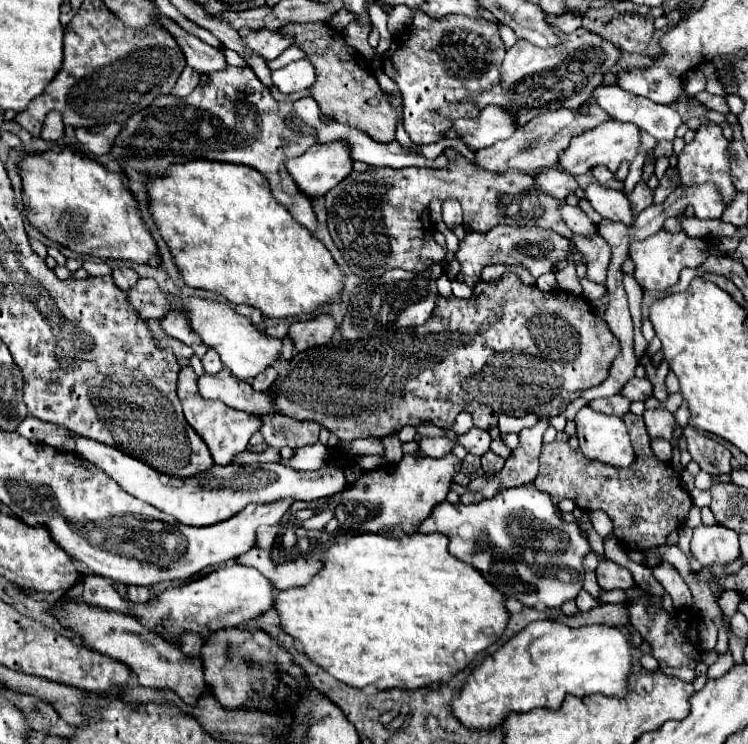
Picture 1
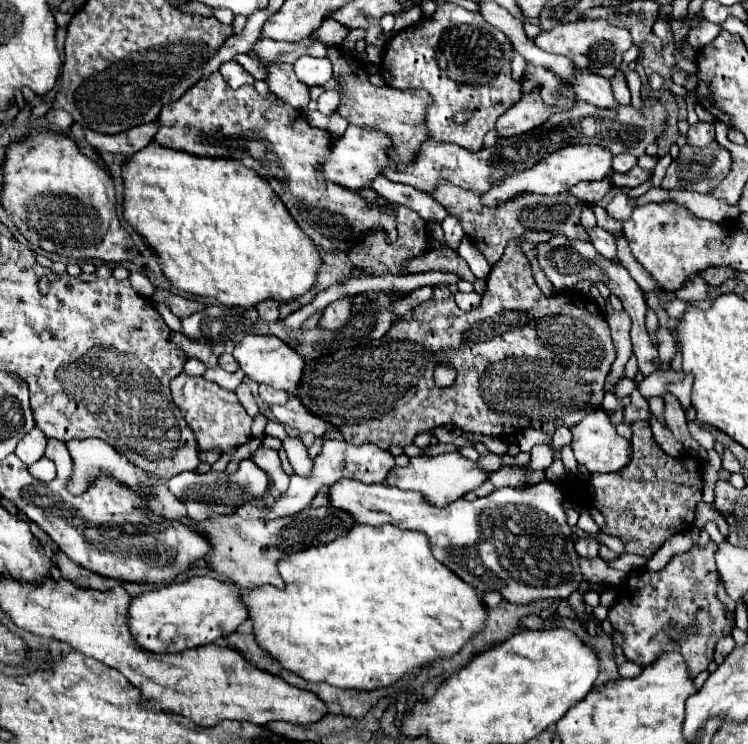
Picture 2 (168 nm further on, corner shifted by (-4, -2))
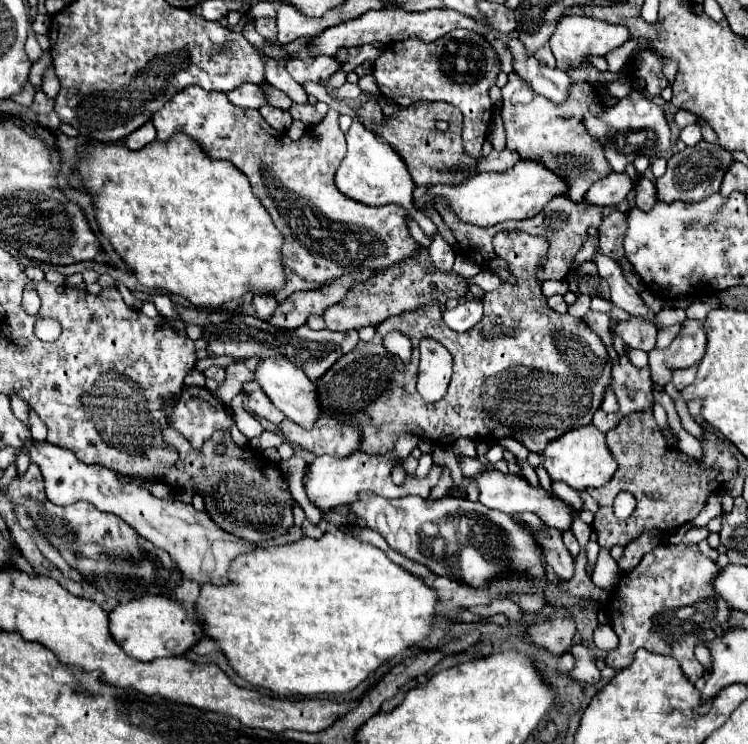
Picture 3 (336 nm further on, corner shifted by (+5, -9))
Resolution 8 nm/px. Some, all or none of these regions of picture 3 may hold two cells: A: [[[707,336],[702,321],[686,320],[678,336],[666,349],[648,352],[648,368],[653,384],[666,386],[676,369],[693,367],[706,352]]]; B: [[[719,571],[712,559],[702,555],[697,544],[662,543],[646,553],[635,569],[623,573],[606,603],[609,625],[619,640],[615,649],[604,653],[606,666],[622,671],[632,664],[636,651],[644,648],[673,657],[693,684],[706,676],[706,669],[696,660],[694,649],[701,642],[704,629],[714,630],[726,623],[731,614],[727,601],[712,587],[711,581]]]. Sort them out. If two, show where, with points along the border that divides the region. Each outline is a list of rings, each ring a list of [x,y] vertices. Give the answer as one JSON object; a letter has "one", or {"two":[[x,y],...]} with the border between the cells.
{"A":"one","B":"one"}

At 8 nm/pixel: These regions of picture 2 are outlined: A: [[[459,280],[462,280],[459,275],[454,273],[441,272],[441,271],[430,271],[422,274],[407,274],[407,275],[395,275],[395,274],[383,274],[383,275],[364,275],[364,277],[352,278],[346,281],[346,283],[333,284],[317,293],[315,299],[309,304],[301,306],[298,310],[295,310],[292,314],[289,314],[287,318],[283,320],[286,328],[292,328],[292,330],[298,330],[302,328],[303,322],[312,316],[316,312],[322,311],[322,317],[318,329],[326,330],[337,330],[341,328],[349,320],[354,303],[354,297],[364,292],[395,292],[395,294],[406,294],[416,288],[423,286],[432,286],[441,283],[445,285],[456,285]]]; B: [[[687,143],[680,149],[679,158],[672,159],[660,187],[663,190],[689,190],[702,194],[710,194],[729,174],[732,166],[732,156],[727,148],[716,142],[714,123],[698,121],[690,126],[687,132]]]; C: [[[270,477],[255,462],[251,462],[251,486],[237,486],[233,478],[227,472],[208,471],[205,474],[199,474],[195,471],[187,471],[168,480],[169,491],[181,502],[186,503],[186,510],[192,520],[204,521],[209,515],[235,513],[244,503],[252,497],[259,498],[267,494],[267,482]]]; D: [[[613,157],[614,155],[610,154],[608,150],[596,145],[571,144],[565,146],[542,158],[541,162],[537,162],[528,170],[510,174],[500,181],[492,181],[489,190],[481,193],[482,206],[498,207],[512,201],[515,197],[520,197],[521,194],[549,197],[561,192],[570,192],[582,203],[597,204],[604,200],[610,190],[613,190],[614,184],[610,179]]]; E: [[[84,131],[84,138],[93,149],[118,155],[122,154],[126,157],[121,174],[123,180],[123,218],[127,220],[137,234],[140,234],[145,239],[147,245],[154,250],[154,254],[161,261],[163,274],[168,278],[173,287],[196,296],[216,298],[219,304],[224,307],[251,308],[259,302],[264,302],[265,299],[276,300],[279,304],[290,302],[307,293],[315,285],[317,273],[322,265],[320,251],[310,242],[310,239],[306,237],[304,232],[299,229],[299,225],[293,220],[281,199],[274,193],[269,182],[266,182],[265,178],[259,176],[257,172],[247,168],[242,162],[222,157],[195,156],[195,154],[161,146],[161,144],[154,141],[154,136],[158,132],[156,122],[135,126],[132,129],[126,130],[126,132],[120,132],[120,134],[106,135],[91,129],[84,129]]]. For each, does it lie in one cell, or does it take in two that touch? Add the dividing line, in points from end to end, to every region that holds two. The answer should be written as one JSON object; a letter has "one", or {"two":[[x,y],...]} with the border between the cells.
{"A":{"two":[[354,296],[347,295],[336,298],[322,311]]},"B":{"two":[[715,141],[710,141],[702,146],[687,143]]},"C":"one","D":{"two":[[609,175],[607,174],[600,179],[578,181],[568,191]]},"E":{"two":[[153,141],[151,140],[126,157]]}}

